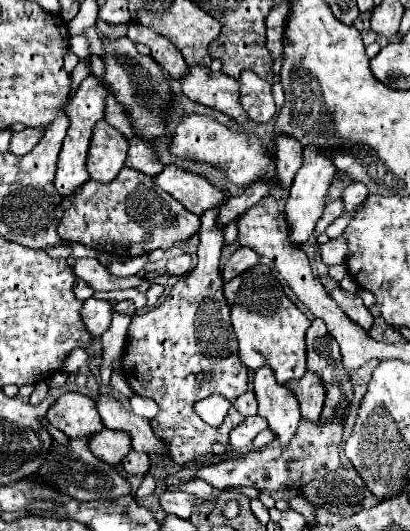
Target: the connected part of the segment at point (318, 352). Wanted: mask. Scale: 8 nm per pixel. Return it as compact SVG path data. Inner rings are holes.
M314 319L306 331L308 369L318 377L348 377L342 367L340 349L332 335L328 335L322 319Z

